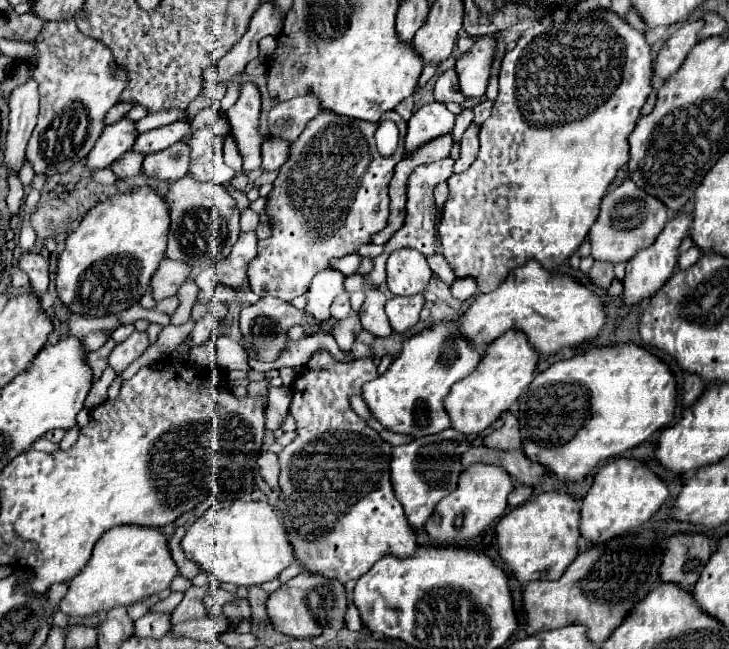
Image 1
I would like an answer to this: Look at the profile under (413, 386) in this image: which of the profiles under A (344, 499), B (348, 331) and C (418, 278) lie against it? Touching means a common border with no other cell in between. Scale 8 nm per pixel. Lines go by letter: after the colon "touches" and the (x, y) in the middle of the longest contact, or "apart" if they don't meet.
A: touches (365, 382)
B: apart
C: apart

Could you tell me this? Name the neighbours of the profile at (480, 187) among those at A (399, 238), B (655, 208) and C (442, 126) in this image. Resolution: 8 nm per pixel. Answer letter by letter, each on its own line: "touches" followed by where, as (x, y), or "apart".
A: touches (436, 230)
B: touches (597, 216)
C: apart

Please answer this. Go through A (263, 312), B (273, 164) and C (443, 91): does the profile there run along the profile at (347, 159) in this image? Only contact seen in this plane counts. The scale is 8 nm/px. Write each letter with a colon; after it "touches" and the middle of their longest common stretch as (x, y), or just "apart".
A: touches (274, 297)
B: touches (287, 157)
C: apart

